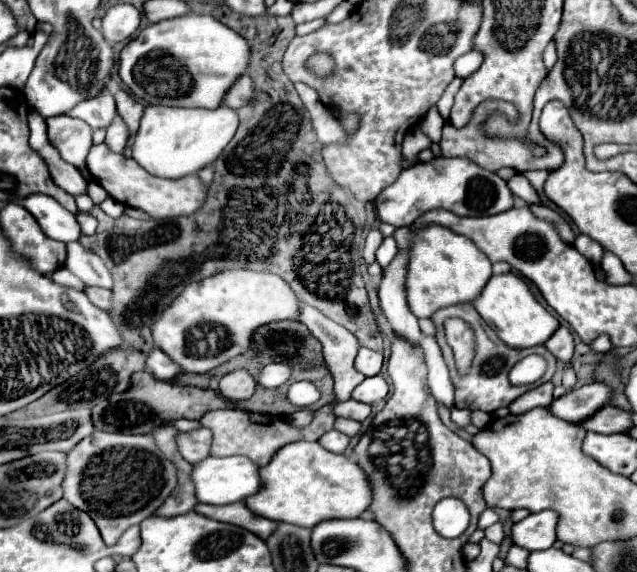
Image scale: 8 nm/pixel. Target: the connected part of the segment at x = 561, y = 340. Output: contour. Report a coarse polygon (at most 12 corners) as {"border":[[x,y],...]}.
{"border":[[560,326],[544,344],[558,360],[571,362],[574,336]]}

